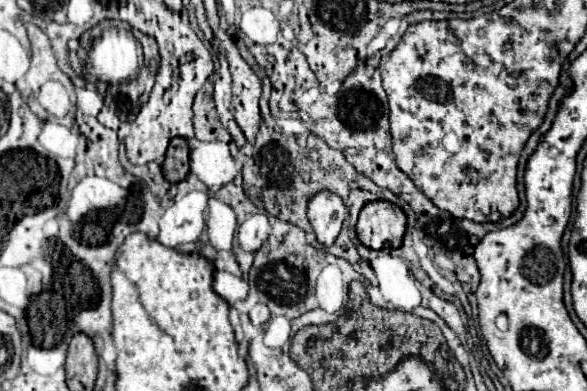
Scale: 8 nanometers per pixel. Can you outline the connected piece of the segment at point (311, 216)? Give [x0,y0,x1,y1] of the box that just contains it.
[308,192,346,246]

